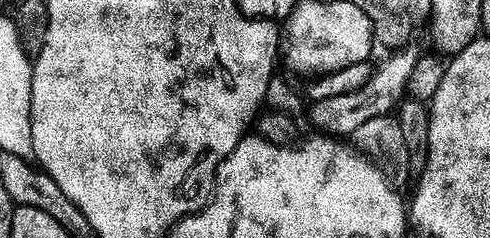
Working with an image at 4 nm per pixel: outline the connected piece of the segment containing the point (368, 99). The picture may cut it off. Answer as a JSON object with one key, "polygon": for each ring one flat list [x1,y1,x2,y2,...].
{"polygon":[[408,45,392,50,388,55,391,56,380,67,376,66,372,70,371,76,361,89,341,93,340,96,325,97,324,100,310,104,311,123,319,127,315,129,332,137,351,137,364,121,370,121,372,117,390,115,398,108,407,95,407,82,420,59,421,51,415,48,415,45]]}

